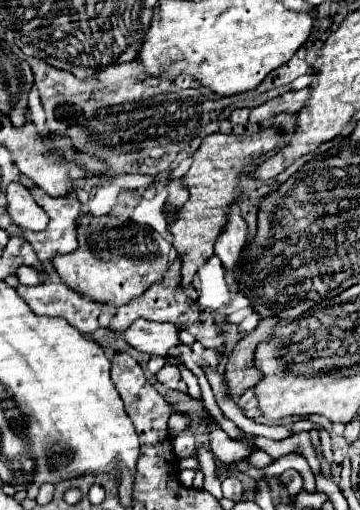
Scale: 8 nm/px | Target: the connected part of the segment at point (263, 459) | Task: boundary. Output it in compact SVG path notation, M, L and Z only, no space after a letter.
M257 450L255 456L251 456L251 458L247 458L247 460L249 460L249 464L255 466L255 468L267 468L267 466L273 462L273 458L271 458L267 452L263 452L263 450Z

